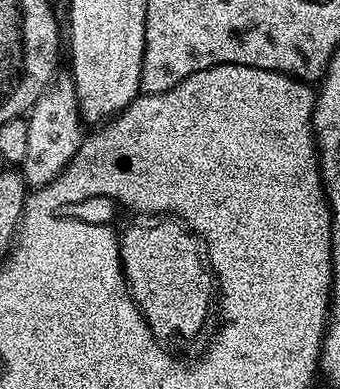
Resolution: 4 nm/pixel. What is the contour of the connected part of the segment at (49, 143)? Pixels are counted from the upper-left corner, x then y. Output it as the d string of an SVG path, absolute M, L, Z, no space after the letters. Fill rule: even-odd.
M58 75L37 99L27 119L27 154L21 159L19 171L25 177L26 185L44 186L57 179L57 175L68 166L83 139L83 121L72 75Z

